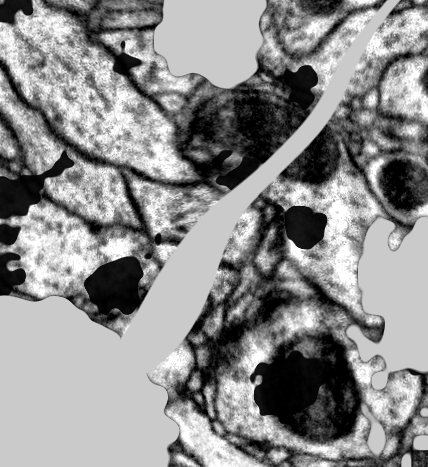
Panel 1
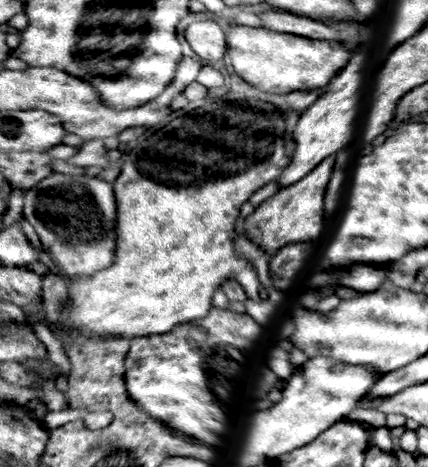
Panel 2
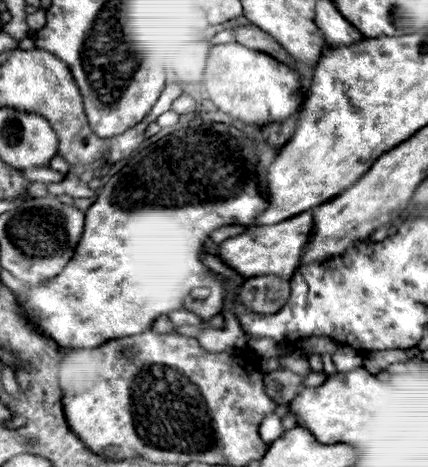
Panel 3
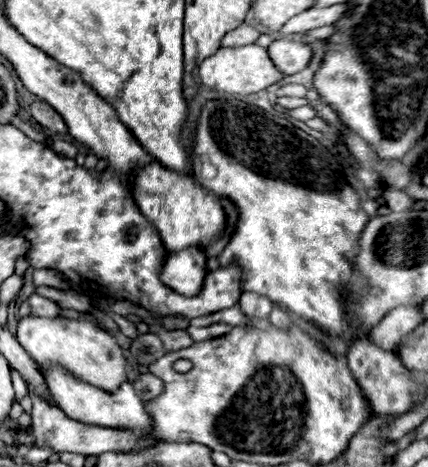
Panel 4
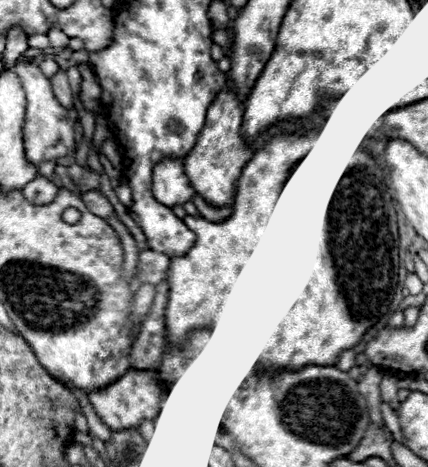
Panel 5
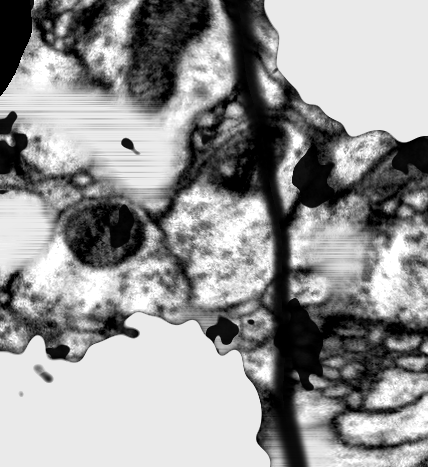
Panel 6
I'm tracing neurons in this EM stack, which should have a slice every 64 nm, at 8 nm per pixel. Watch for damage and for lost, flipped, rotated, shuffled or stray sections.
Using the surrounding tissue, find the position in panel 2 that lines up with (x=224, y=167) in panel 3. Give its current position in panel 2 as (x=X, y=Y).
(x=262, y=130)

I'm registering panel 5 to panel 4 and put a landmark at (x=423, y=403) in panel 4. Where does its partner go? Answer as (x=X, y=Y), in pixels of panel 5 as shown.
(x=131, y=448)

